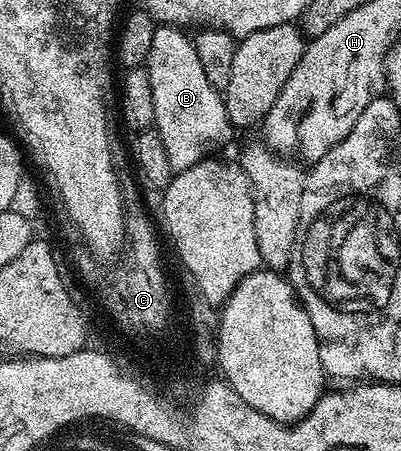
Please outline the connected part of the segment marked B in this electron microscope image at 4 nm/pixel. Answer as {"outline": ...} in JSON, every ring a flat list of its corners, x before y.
{"outline":[[158,25,151,52,147,63,147,71,150,76,151,93,154,96,154,122,157,135,163,140,167,148,167,156,171,160,171,168,174,172,190,170,195,164,206,161,216,152,220,146,225,146,232,140,235,128,229,122,225,111,225,99,211,86,207,80,203,67,199,64,199,57,196,56,194,39,184,29,176,26]]}

